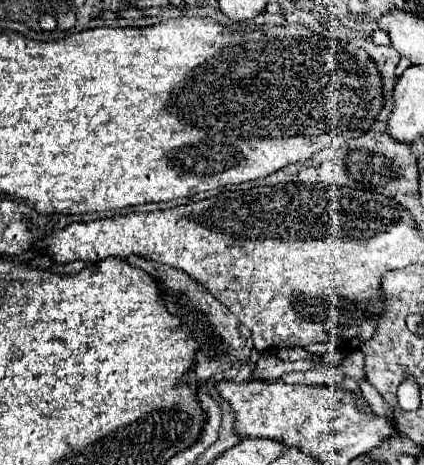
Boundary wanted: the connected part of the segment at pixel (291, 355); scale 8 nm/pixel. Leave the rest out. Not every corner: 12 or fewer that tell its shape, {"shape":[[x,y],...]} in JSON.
{"shape":[[302,347],[282,349],[278,357],[286,361],[308,359],[310,353]]}

